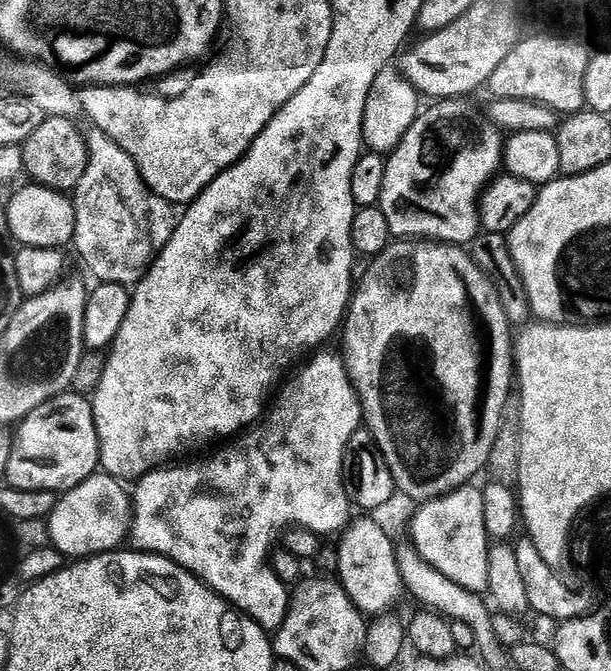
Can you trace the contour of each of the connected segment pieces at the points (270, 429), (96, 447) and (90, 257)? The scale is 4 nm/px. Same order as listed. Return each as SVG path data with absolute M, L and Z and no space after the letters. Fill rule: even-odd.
M328 350L317 351L299 369L301 372L298 373L299 371L297 371L295 373L295 376L297 376L293 384L288 382L283 385L282 391L275 397L274 403L267 409L266 415L261 419L260 423L249 428L235 442L229 443L232 444L229 448L224 448L221 452L214 453L209 460L196 460L193 464L180 462L175 466L165 466L155 472L148 473L135 485L136 496L134 492L134 517L130 533L131 543L136 543L133 545L139 551L151 552L153 556L164 556L167 560L173 560L178 567L185 568L193 576L197 576L211 592L217 592L224 599L225 604L239 610L248 619L254 621L262 631L269 634L275 634L283 626L293 602L289 585L282 582L282 578L277 576L275 567L270 563L274 556L274 549L277 547L275 544L278 543L279 545L282 537L291 529L304 529L315 532L321 538L328 538L328 536L332 535L335 537L337 534L343 533L354 520L354 515L352 516L354 505L351 496L348 495L346 461L348 459L348 447L352 445L352 440L356 433L361 431L364 424L364 411L360 405L360 396L356 393L356 388L353 386L352 379L348 373L345 357L339 351L337 351L338 353L324 351Z
M79 398L73 404L44 416L41 420L29 419L23 425L18 445L14 453L14 471L10 476L11 487L22 492L54 492L63 494L72 488L86 482L91 476L97 475L100 463L100 434L101 425L98 423L97 413L87 404L88 400Z
M95 126L84 132L84 141L88 147L88 165L82 182L74 190L76 206L76 225L72 244L85 266L97 276L97 281L105 284L123 284L135 286L148 275L160 252L170 242L176 229L178 216L173 205L167 204L160 196L155 196L146 186L138 166L124 150Z

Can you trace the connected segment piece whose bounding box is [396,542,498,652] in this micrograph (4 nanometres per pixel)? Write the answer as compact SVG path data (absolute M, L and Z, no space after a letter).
M411 542L401 543L397 547L396 557L398 558L398 570L402 574L402 582L409 597L413 596L425 609L435 610L455 623L470 626L470 630L474 630L476 648L479 651L497 651L498 645L494 638L494 626L492 625L493 613L488 612L487 606L484 605L486 600L483 595L450 582L446 574L438 574L438 570L434 570L434 566L430 566L430 562L426 562L426 558L418 554L418 550Z

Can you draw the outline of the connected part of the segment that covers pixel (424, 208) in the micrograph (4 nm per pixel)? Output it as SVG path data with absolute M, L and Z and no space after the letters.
M463 99L439 101L428 113L420 114L406 131L401 144L386 160L386 182L382 182L379 209L393 237L404 242L471 245L481 235L480 197L501 171L505 137L483 119L475 120Z

